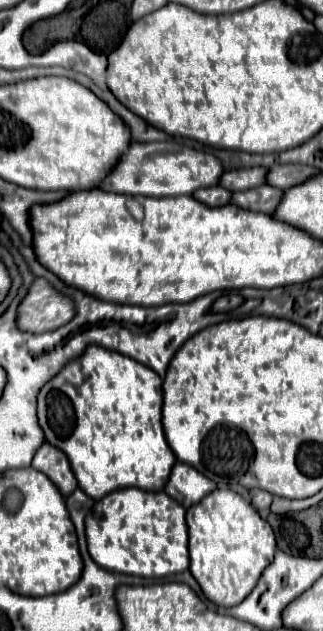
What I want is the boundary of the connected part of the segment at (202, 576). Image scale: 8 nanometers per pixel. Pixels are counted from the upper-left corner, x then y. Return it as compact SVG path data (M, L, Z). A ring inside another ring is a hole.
M232 490L210 492L198 506L186 510L186 522L190 536L190 572L204 596L224 608L240 604L274 558L276 540L270 524L258 516L250 502Z

